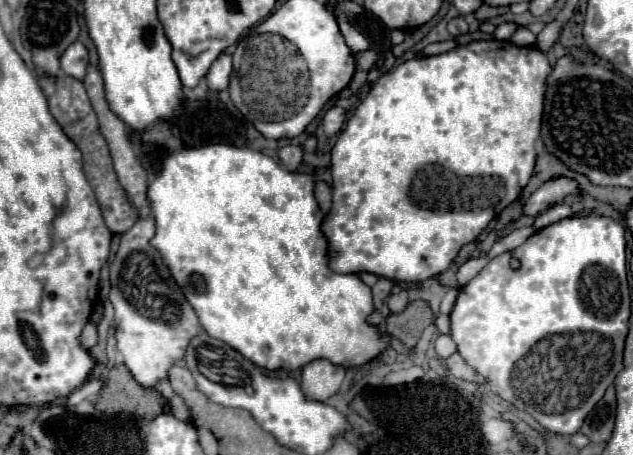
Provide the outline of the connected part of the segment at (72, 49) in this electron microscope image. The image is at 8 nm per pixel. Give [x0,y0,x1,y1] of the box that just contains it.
[60,41,90,81]

